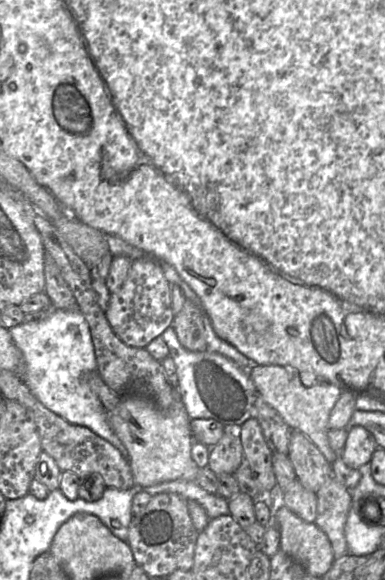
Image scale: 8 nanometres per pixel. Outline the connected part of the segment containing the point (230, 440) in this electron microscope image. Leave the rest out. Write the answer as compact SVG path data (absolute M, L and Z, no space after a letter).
M224 432L223 437L210 448L208 466L216 475L234 474L244 462L243 446L240 436Z

